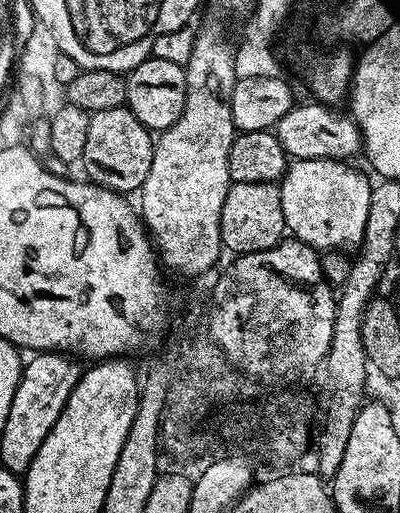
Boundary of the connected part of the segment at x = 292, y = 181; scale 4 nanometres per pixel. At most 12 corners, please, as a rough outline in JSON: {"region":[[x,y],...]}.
{"region":[[292,159],[285,228],[359,248],[373,184],[342,159]]}

